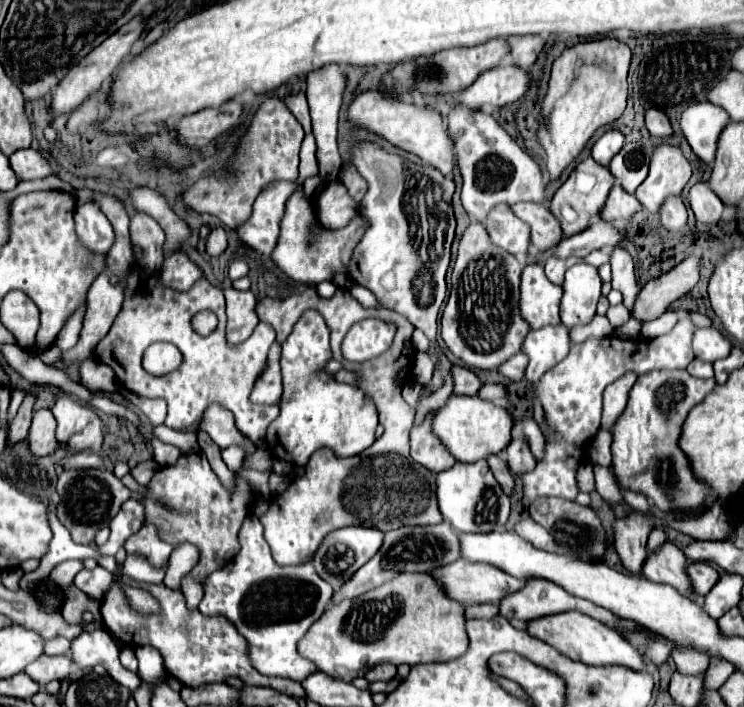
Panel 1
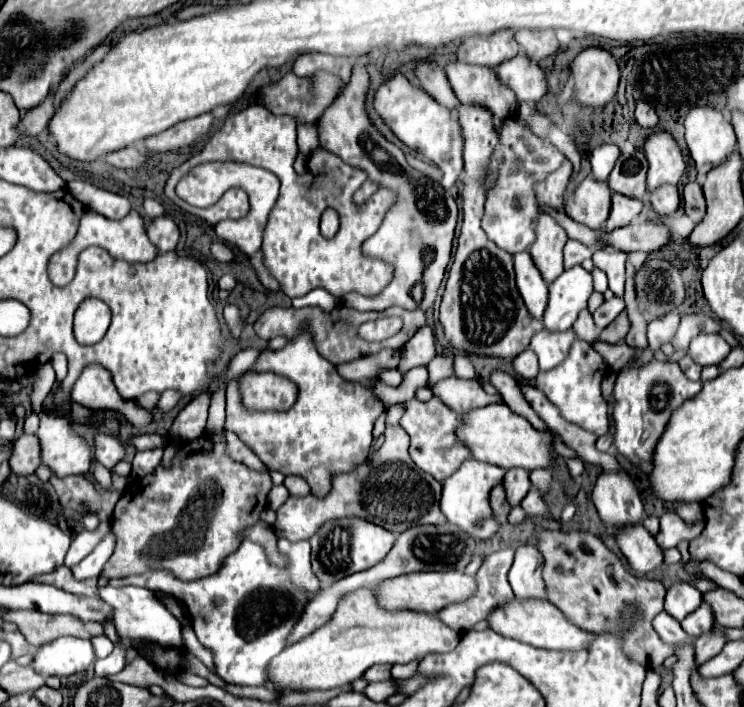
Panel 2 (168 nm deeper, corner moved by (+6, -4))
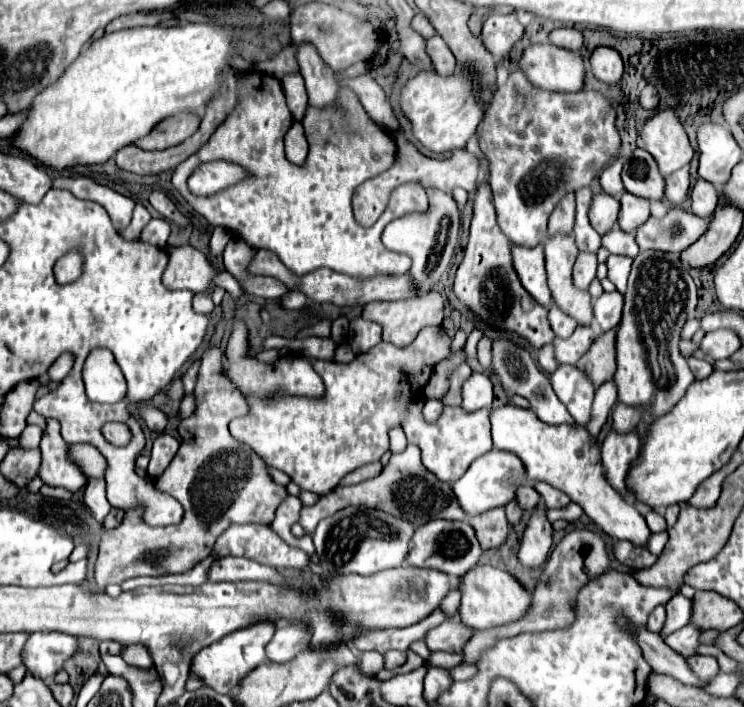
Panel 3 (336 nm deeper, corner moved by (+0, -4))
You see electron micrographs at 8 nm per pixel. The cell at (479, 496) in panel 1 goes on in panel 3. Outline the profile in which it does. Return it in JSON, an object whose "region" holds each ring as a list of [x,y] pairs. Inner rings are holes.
{"region":[[[490,450],[486,456],[480,456],[470,464],[466,474],[452,484],[452,492],[460,508],[466,512],[466,516],[472,518],[494,506],[504,506],[506,502],[510,502],[510,498],[514,498],[516,494],[516,488],[520,486],[520,480],[524,480],[524,476],[526,474],[524,474],[522,462],[516,456],[510,456],[510,452]]]}

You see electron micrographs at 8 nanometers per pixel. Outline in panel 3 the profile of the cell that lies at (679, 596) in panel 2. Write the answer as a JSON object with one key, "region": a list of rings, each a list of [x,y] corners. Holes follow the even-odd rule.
{"region":[[[678,592],[666,604],[666,612],[668,612],[666,632],[662,632],[662,636],[668,636],[668,634],[676,632],[678,628],[682,628],[682,626],[686,626],[690,622],[690,616],[692,616],[692,598],[686,598],[686,596],[682,596]]]}

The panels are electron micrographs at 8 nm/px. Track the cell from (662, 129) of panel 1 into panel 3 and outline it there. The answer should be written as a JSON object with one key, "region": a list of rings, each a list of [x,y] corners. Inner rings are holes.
{"region":[[[648,84],[648,86],[642,90],[642,94],[640,94],[640,106],[642,106],[644,110],[656,110],[656,108],[658,108],[658,102],[660,102],[658,92],[654,90],[652,84]]]}

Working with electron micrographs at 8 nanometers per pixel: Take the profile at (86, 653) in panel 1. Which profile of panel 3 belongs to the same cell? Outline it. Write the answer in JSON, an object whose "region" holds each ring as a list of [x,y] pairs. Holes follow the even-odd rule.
{"region":[[[34,632],[22,650],[22,658],[32,676],[52,680],[76,652],[78,638],[70,634]]]}

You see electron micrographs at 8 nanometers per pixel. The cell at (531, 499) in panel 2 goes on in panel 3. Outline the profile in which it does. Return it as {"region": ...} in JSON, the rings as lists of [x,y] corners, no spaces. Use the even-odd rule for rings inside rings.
{"region":[[[522,484],[516,492],[516,500],[522,510],[534,510],[540,504],[540,494],[532,488],[532,484]]]}

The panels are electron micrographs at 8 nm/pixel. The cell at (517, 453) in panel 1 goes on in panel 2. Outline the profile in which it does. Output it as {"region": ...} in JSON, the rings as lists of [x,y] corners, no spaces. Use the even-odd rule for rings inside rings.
{"region":[[[512,468],[504,476],[504,490],[506,490],[506,500],[510,506],[518,506],[522,498],[528,494],[532,482],[528,478],[528,472],[522,468]]]}

